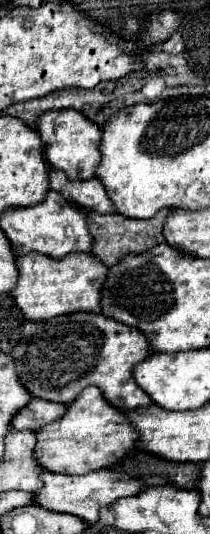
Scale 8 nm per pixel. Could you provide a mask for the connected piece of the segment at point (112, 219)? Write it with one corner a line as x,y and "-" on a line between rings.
163,209
159,213
155,213
151,219
123,219
121,215
109,213
109,215
101,215
101,213
87,213
87,225
89,225
89,233
93,237
93,245
89,255
93,255
95,259
103,261
107,267
115,265
115,261
119,261
123,255
127,253
143,253
149,251
151,247
155,247
157,243
163,243
163,223
167,217
169,209

